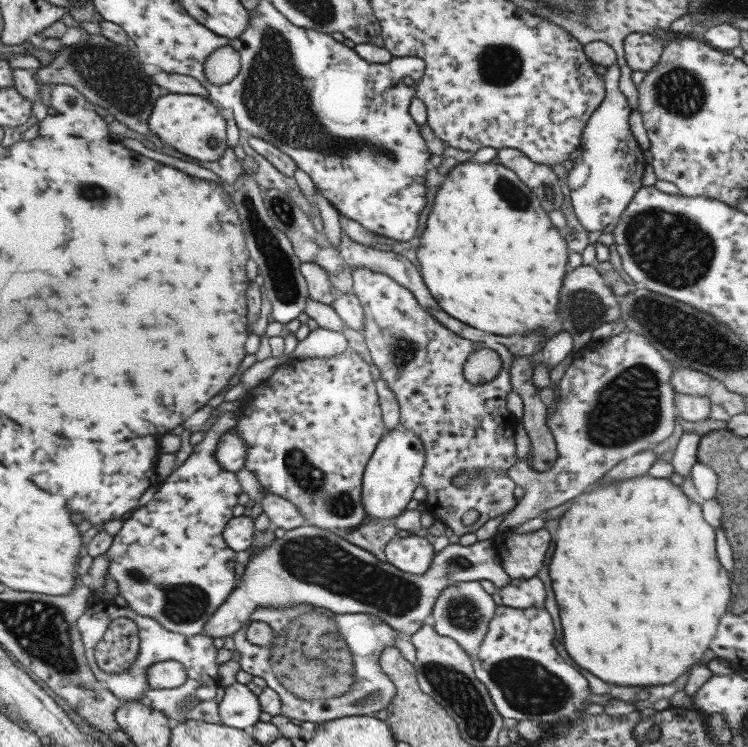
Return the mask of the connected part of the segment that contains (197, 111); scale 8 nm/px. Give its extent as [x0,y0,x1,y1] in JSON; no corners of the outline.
[148,93,228,162]

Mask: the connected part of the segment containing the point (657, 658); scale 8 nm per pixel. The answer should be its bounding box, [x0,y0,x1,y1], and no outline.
[548,474,732,687]

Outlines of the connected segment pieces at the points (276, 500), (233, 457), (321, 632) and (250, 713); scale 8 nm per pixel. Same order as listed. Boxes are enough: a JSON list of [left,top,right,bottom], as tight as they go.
[[260,489,306,531],[215,431,248,473],[234,604,396,723],[218,682,263,731]]

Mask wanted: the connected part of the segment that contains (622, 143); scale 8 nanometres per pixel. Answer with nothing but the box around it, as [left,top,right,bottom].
[568,64,647,232]

